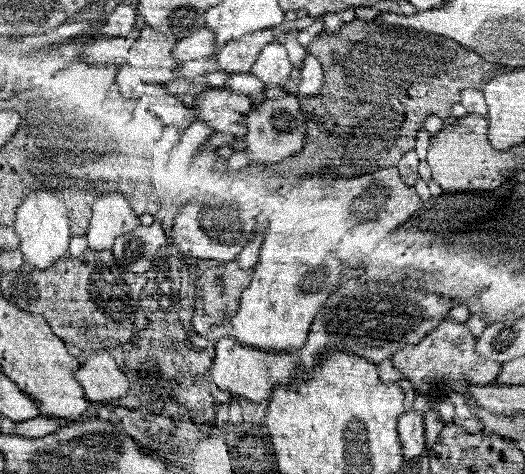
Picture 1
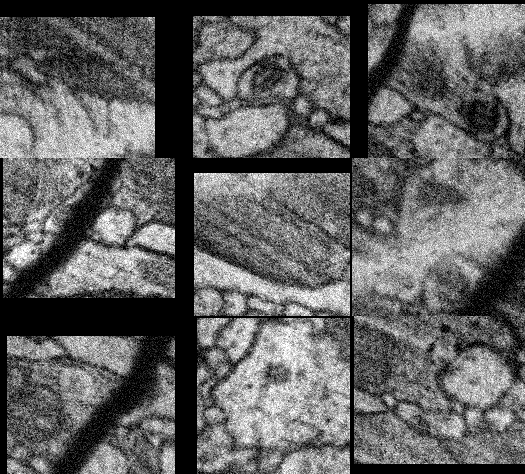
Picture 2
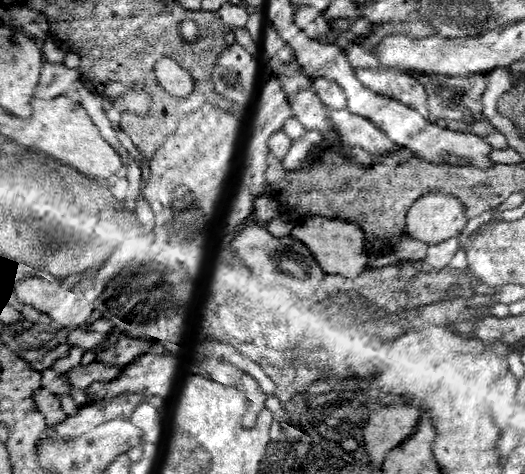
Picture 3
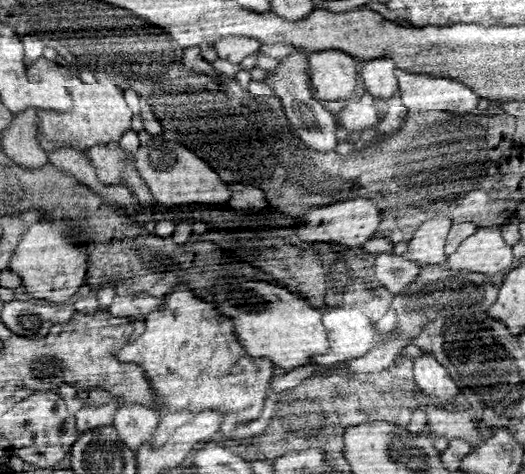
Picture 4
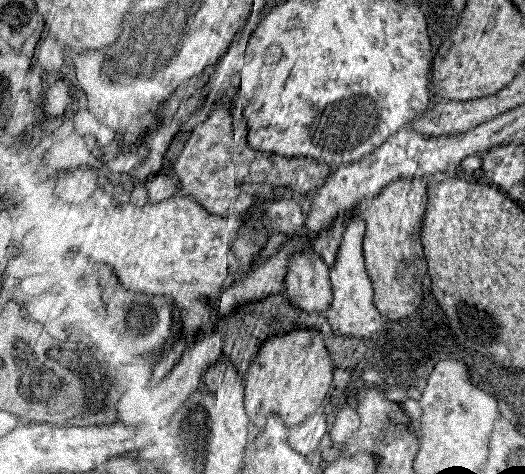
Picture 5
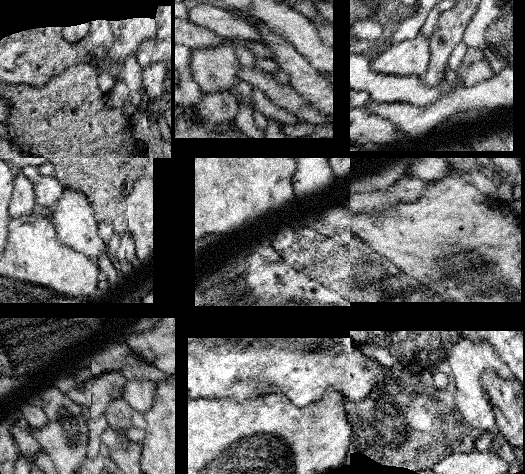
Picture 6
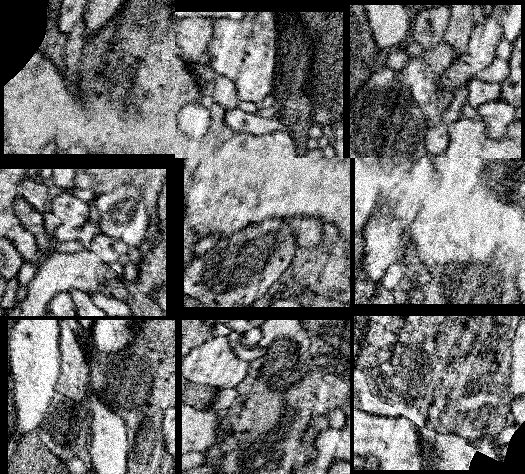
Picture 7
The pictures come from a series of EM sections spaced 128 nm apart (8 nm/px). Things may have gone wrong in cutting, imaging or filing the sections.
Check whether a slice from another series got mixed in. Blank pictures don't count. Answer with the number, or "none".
5

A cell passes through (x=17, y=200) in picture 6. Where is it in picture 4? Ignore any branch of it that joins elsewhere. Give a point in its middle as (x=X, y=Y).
(x=34, y=46)

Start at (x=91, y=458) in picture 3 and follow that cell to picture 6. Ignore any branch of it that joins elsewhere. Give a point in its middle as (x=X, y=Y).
(x=120, y=414)

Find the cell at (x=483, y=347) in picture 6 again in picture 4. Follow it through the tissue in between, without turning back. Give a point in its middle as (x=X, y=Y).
(x=435, y=381)

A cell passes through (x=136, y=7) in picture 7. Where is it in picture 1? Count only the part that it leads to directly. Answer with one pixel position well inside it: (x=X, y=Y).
(x=379, y=81)

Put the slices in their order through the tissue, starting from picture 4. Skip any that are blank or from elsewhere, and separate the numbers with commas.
4, 2, 1, 7, 3, 6

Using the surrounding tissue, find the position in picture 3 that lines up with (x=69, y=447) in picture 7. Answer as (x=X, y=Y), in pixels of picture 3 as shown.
(x=482, y=108)

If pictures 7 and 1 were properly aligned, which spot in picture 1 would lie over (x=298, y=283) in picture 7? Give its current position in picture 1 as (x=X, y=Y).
(x=201, y=283)

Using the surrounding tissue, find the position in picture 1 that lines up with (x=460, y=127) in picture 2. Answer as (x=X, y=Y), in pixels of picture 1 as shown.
(x=47, y=264)

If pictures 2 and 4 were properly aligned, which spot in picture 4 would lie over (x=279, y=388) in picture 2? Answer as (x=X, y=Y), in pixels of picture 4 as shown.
(x=170, y=383)

